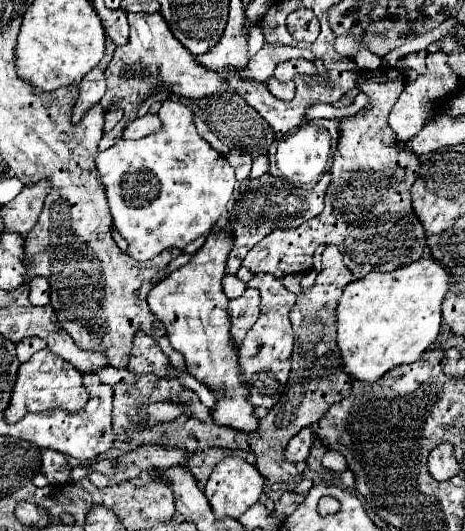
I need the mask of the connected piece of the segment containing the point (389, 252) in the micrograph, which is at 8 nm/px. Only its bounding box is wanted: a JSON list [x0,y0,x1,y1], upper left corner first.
[244,65,426,279]

